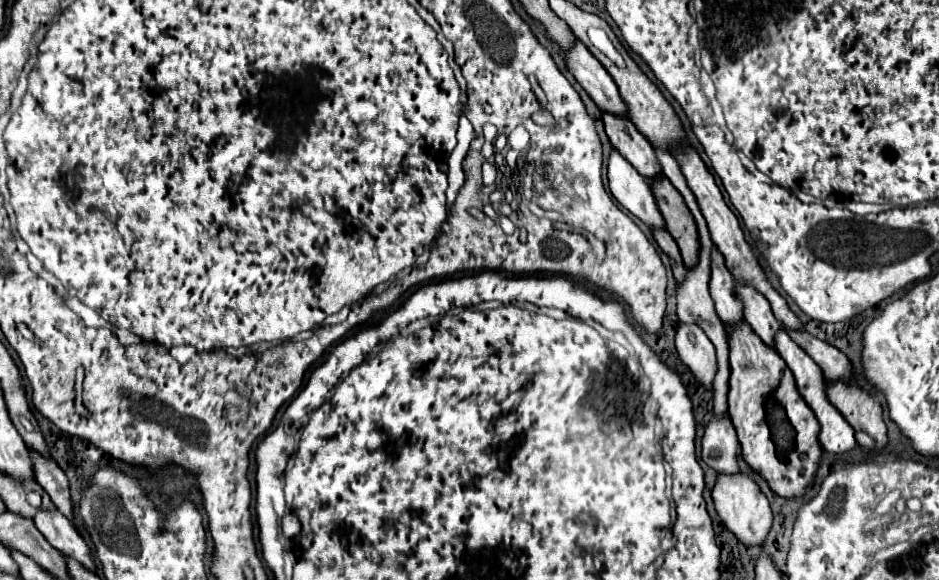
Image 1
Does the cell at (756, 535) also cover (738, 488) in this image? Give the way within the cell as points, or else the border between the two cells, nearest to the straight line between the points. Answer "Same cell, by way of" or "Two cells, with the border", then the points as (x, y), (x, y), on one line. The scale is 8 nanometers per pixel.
Same cell, by way of (758, 534)

